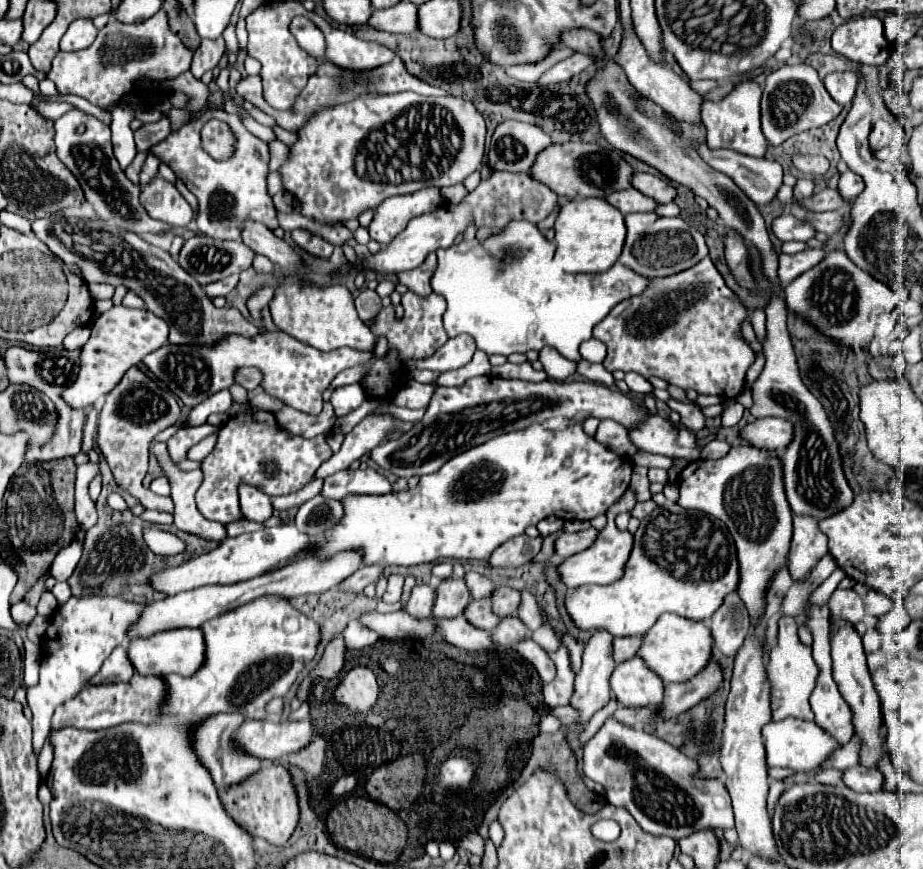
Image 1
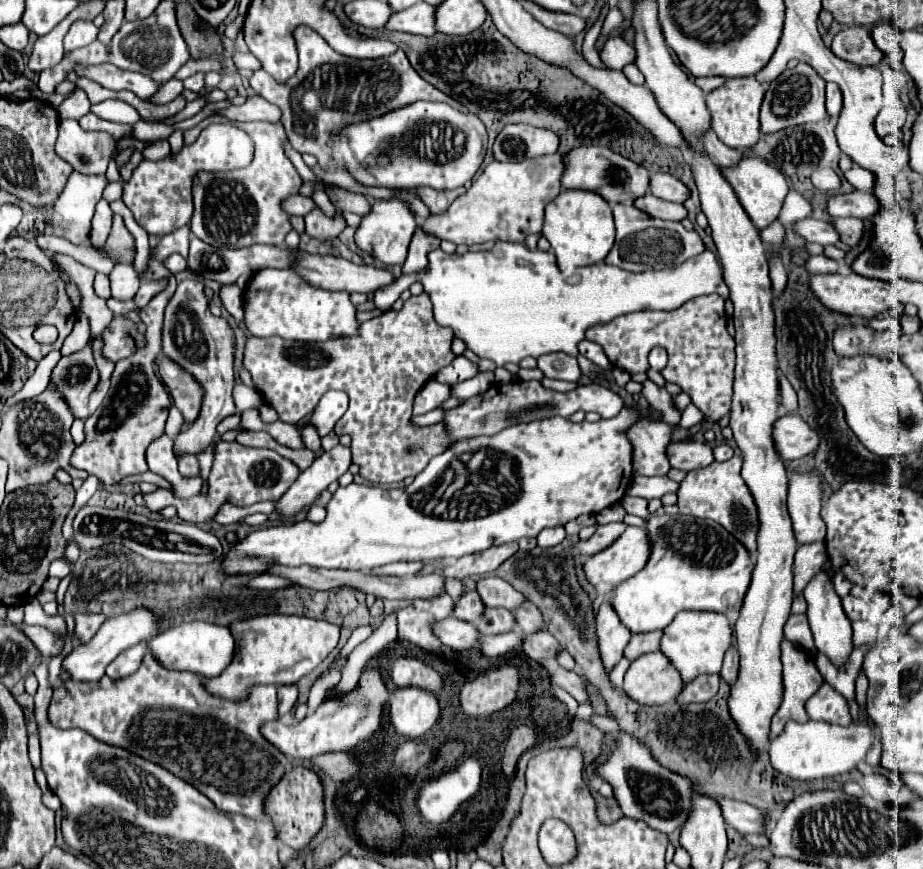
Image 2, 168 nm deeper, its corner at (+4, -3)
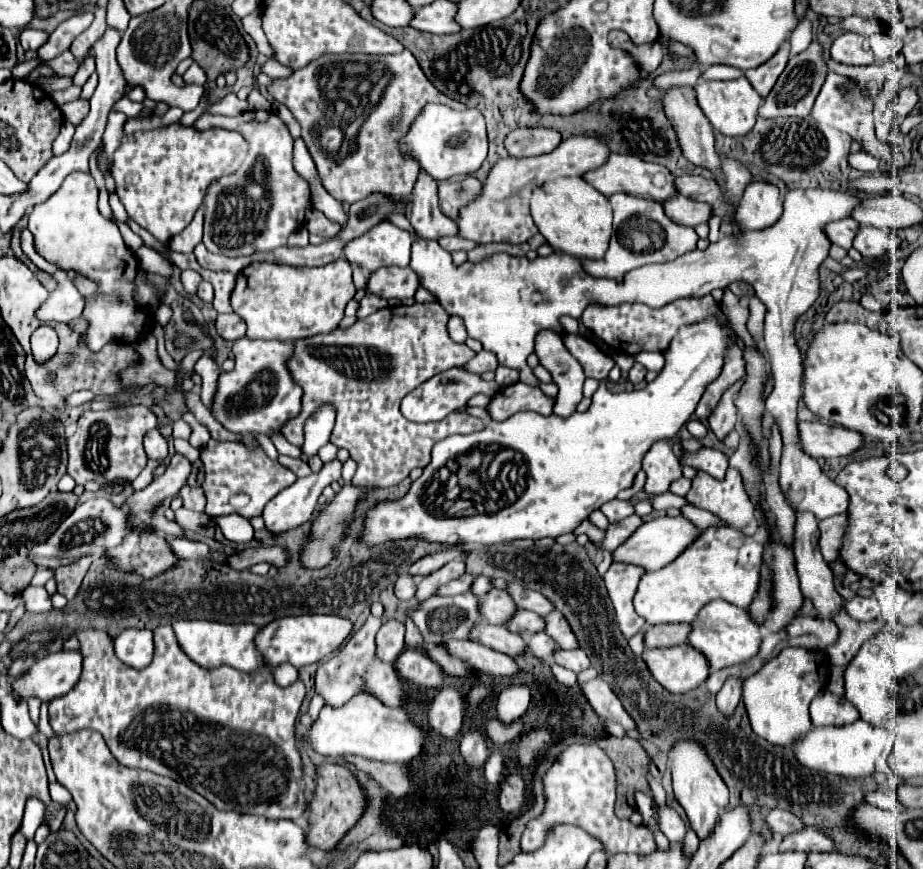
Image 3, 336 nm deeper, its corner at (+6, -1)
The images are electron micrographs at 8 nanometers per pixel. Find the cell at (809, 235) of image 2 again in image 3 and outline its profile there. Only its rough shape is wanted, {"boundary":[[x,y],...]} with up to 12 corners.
{"boundary":[[855,220],[829,222],[823,230],[831,244],[849,250],[859,228]]}

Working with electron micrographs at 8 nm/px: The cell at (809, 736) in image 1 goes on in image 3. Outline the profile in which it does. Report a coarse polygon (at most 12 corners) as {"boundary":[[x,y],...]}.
{"boundary":[[863,718],[813,726],[793,744],[803,768],[863,778],[885,728]]}

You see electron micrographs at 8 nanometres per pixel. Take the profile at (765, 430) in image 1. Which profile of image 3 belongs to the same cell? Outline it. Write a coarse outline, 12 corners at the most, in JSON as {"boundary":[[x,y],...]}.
{"boundary":[[799,422],[797,442],[811,458],[847,456],[859,432]]}

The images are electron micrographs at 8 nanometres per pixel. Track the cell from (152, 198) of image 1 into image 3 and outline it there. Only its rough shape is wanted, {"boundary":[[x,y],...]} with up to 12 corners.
{"boundary":[[173,124],[123,136],[113,162],[131,220],[167,242],[249,144]]}

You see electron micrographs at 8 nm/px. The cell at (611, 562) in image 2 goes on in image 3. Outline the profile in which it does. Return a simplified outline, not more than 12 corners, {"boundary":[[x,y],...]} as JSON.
{"boundary":[[683,516],[643,522],[611,556],[647,572],[667,566],[695,528]]}

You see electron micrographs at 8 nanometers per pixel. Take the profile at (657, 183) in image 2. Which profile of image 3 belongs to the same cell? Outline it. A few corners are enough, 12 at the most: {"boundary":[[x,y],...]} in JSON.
{"boundary":[[703,176],[675,178],[679,196],[713,204],[721,188]]}

